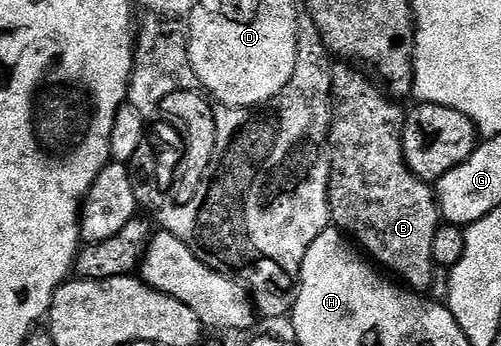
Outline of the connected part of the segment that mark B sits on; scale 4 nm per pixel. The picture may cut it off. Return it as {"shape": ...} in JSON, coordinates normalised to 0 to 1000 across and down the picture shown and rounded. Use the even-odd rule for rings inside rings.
{"shape":[[[679,188],[665,202],[663,370],[655,387],[663,497],[655,538],[655,590],[663,607],[663,645],[737,751],[749,754],[768,786],[784,783],[774,789],[824,844],[846,847],[862,818],[868,676],[880,656],[882,630],[868,549],[856,532],[844,529],[806,462],[810,321],[798,309],[804,306],[768,275],[725,202],[705,199],[695,188]]]}

